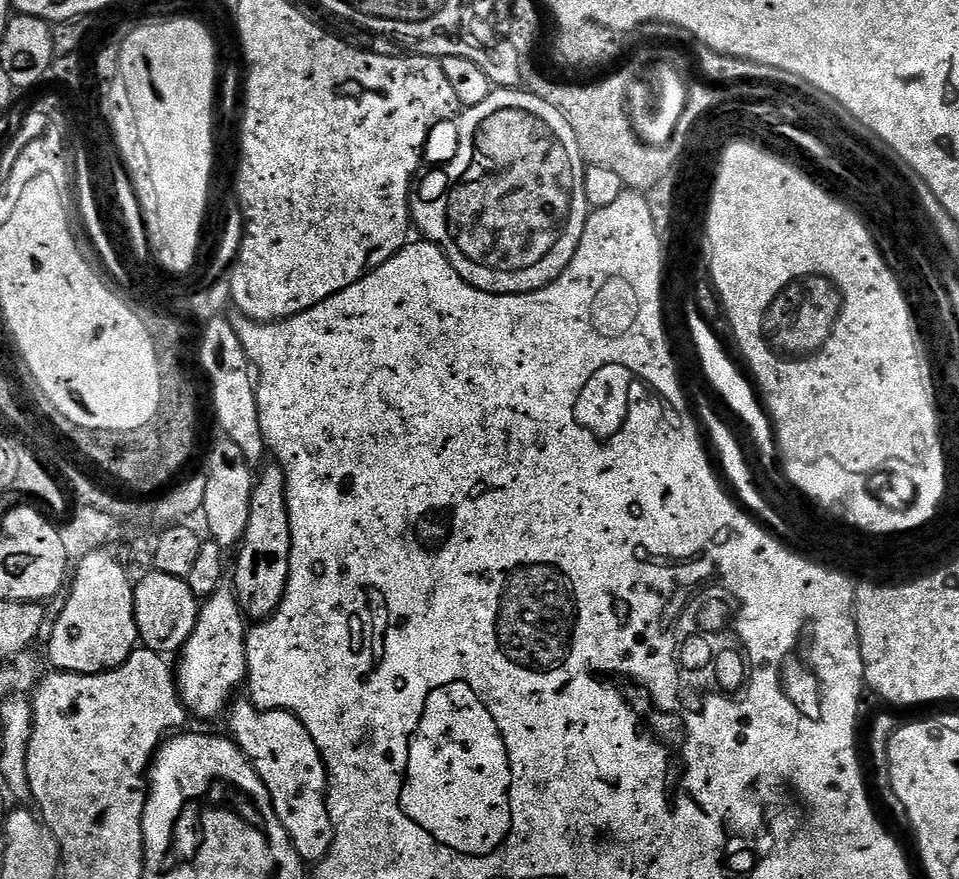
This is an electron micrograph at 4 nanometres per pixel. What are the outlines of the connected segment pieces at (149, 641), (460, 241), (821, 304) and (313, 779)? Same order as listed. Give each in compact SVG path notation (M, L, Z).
M155 570L149 572L149 576L137 579L134 584L134 618L140 644L161 654L179 653L200 621L201 601L190 590L187 579L179 580Z
M496 88L488 95L486 102L478 102L478 106L473 108L464 108L458 120L459 124L460 133L456 136L456 153L453 154L452 161L445 168L430 173L421 184L419 181L411 197L410 207L415 231L417 233L420 231L419 235L423 239L437 244L450 258L454 270L458 270L460 277L478 290L495 296L521 296L527 292L542 290L547 284L553 284L562 274L562 270L570 266L586 230L589 213L572 212L572 208L583 209L588 203L584 189L586 165L578 150L578 138L574 138L574 130L570 130L570 122L566 122L566 118L562 118L562 114L554 110L554 106L549 106L547 102L542 102L542 98L520 88Z
M812 280L808 288L810 292L814 292L814 298L808 304L766 304L760 320L760 338L766 350L778 362L804 362L806 370L810 360L822 358L822 346L826 346L826 332L836 314L836 306L840 300L838 296L846 296L844 288L840 286L840 280Z
M247 699L239 700L231 705L227 713L231 739L262 778L274 810L301 861L323 860L336 838L328 809L329 775L323 754L297 716L290 712L261 712Z

